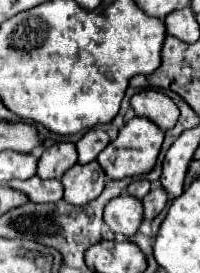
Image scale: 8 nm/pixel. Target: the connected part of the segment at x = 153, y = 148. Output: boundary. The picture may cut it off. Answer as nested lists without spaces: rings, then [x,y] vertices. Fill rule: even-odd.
[[[135,116],[123,126],[123,130],[119,130],[119,136],[113,142],[109,142],[109,146],[97,156],[97,162],[101,164],[105,174],[113,180],[143,176],[153,170],[161,144],[163,144],[163,132],[151,120]]]

